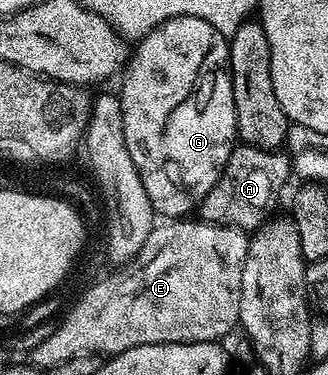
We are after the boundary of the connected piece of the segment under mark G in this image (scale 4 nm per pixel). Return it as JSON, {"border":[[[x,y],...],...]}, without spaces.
{"border":[[[175,17],[169,21],[163,21],[158,27],[154,27],[145,37],[135,42],[130,56],[123,70],[124,86],[118,89],[120,106],[122,107],[122,131],[126,135],[126,151],[130,151],[130,159],[134,159],[134,167],[138,167],[138,175],[142,179],[142,187],[146,187],[146,195],[152,204],[153,214],[164,219],[184,219],[188,213],[195,210],[206,199],[210,187],[218,183],[218,179],[224,170],[224,164],[230,159],[232,150],[238,144],[236,132],[236,112],[234,111],[234,91],[232,90],[232,75],[228,68],[228,42],[229,38],[223,37],[215,27],[204,19],[197,17]]]}

